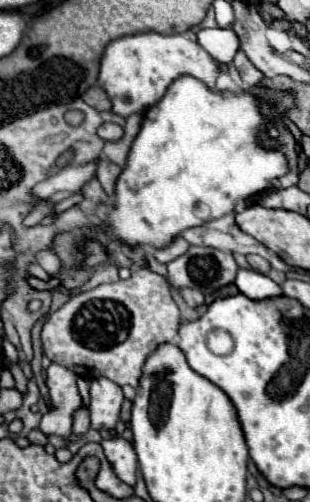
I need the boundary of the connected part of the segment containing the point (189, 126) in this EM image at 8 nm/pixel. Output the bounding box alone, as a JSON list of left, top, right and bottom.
[82,76,288,270]

